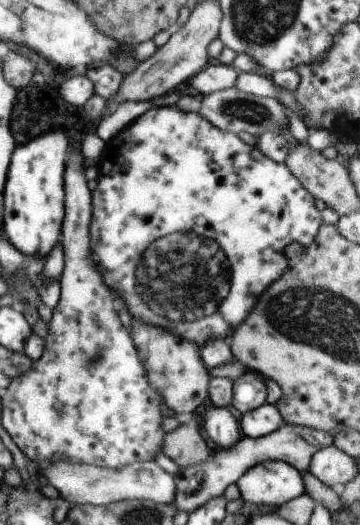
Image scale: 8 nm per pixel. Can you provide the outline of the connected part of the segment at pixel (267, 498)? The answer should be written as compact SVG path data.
M270 460L251 467L234 485L244 503L279 507L299 497L303 483L291 465Z

